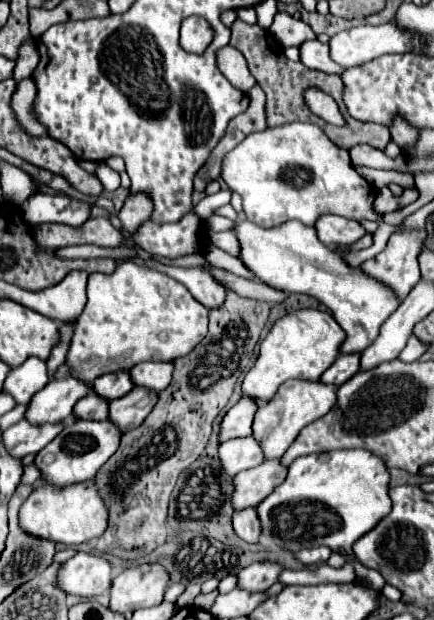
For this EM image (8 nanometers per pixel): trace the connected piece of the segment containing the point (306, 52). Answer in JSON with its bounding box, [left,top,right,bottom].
[301,41,345,75]

